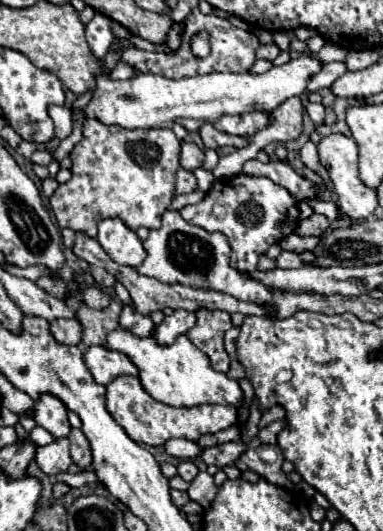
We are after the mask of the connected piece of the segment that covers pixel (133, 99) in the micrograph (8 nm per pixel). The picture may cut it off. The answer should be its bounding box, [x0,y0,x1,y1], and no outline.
[87,54,321,132]

